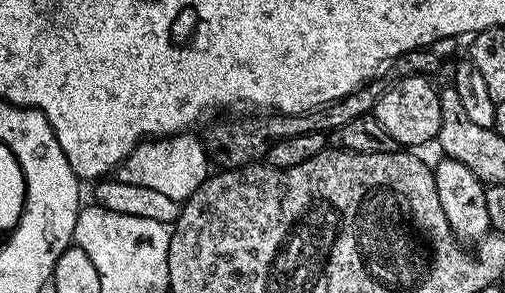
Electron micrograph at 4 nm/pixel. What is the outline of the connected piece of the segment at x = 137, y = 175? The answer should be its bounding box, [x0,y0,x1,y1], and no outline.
[117,134,209,202]

